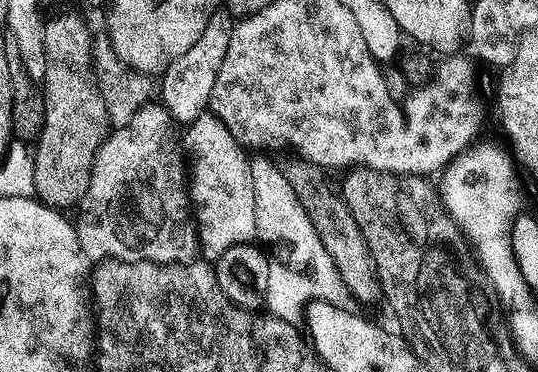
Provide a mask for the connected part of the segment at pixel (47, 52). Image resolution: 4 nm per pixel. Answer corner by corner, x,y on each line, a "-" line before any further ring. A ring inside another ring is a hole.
54,16
45,21
42,25
44,30
44,58
46,59
46,69
44,70
44,78
40,82
42,97
44,98
44,126
42,133
39,134
36,143
32,148
34,157
34,196
41,200
43,204
47,204
50,208
59,210
74,210
82,203
84,194
88,190
88,182
90,181
90,171
94,165
94,159
98,153
99,146
108,135
108,129
111,127
108,114
104,110
104,98
100,98
100,90
94,81
94,70
90,67
90,53
92,51
92,32
86,29
86,24
78,16

